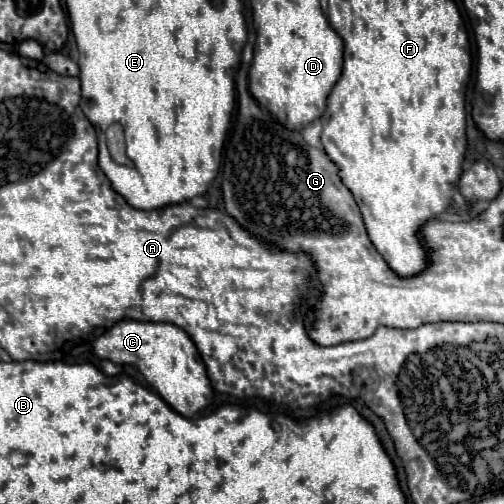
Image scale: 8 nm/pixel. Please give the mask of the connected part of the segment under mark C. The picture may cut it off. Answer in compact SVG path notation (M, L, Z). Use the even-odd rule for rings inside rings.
M122 320L96 342L92 342L91 348L98 358L112 360L114 364L136 366L146 382L162 396L162 400L166 400L178 414L186 418L200 414L214 404L214 388L204 362L190 336L174 324Z

